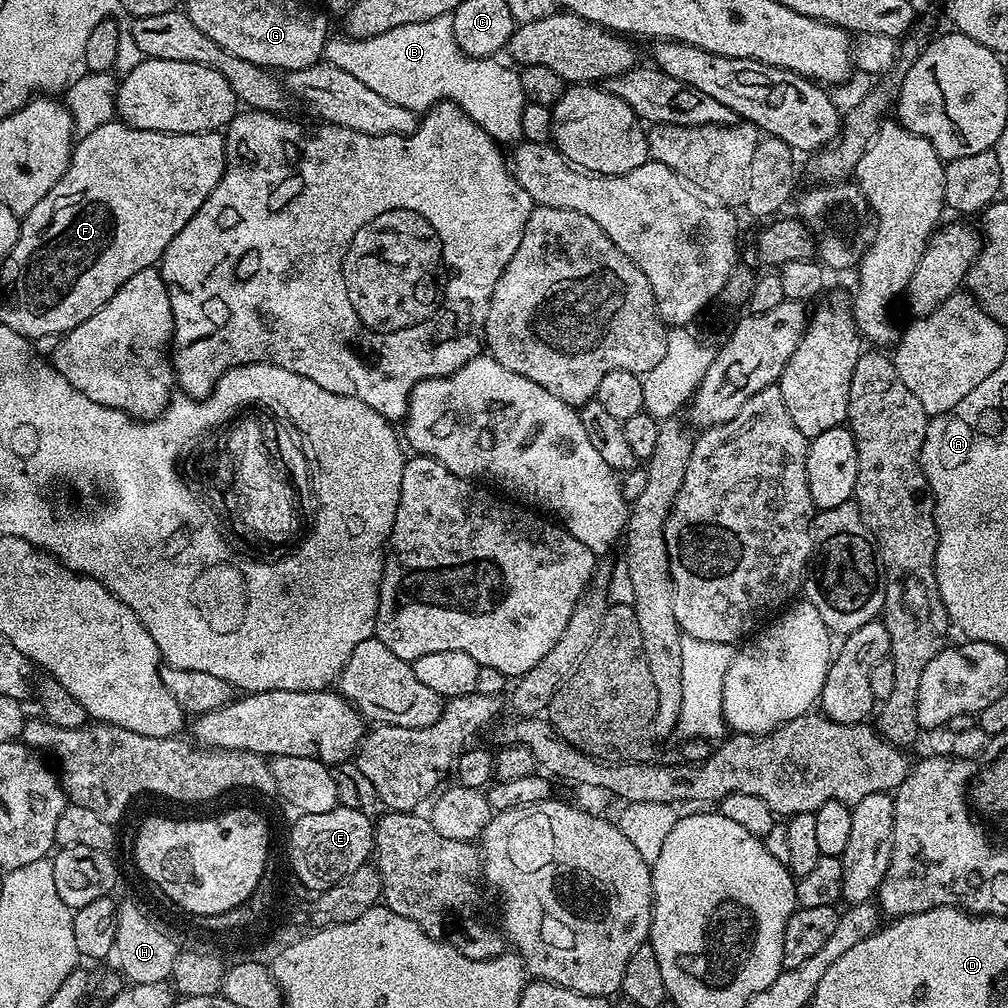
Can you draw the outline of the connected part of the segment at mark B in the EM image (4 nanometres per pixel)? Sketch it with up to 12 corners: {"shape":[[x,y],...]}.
{"shape":[[451,15],[323,59],[420,114],[449,100],[493,140],[521,139],[520,72],[467,56]]}

